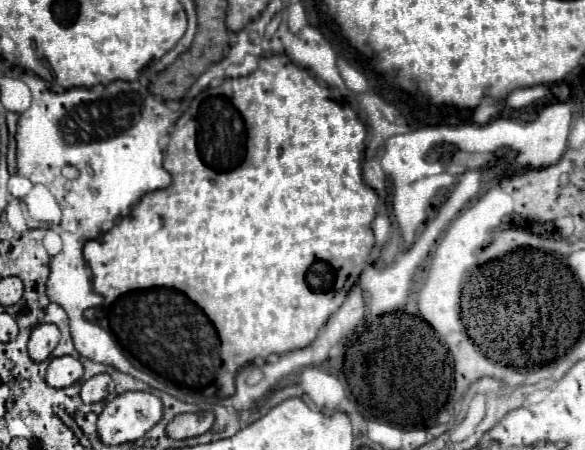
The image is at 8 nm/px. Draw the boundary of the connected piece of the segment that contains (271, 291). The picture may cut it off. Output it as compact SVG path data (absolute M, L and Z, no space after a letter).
M264 56L254 74L246 78L224 80L224 84L216 88L202 90L188 106L188 110L180 116L170 134L170 146L164 154L164 168L172 174L172 184L166 190L146 194L132 210L128 218L116 224L100 238L87 241L83 248L84 259L92 270L92 286L94 292L104 296L104 304L112 304L112 300L120 300L126 292L140 292L146 288L174 288L184 292L194 304L198 304L204 314L212 320L218 336L220 336L220 358L222 366L218 368L218 388L228 390L232 394L232 380L238 368L254 362L258 356L266 358L270 354L284 354L290 350L306 348L314 342L318 330L328 322L328 318L340 308L350 288L358 282L360 272L366 266L366 258L374 246L372 220L376 216L378 196L372 188L368 188L362 180L362 150L366 140L366 126L360 122L358 114L340 104L326 86L318 84L308 70L292 64L286 56Z

